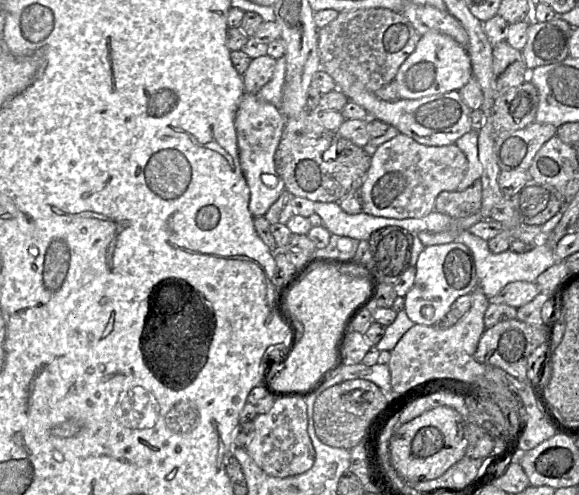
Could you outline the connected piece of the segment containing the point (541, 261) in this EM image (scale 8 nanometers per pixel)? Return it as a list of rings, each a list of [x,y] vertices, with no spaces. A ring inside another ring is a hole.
[[[468,230],[460,231],[456,242],[463,243],[472,252],[478,286],[481,287],[489,300],[508,283],[515,281],[535,282],[541,273],[557,262],[554,248],[551,245],[536,246],[525,253],[515,253],[508,249],[496,254],[489,250],[487,241],[471,234]]]

